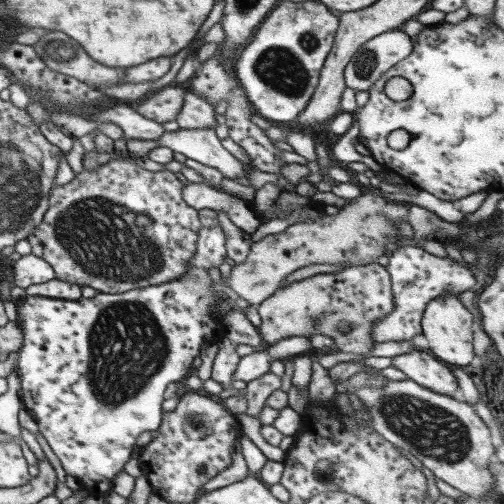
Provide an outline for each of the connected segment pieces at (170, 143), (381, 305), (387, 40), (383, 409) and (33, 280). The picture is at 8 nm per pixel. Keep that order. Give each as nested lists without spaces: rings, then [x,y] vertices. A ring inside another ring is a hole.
[[[213,128],[177,129],[173,132],[163,133],[158,143],[152,140],[139,139],[131,148],[135,149],[136,156],[145,157],[147,153],[157,146],[167,147],[174,154],[186,157],[195,162],[216,168],[223,177],[235,180],[235,177],[244,177],[244,170],[251,165],[239,163],[215,135]]]
[[[378,263],[365,266],[344,267],[334,273],[315,274],[303,280],[287,283],[269,298],[258,305],[260,325],[257,332],[263,346],[290,336],[310,336],[323,334],[333,340],[333,346],[341,352],[349,354],[367,354],[373,348],[372,325],[378,318],[387,316],[394,309],[394,299],[391,296],[390,276],[387,269]]]
[[[400,28],[372,37],[353,54],[343,69],[346,88],[367,91],[375,80],[411,53],[411,38]]]
[[[387,379],[382,387],[363,387],[353,390],[353,394],[365,410],[366,421],[370,427],[382,436],[383,440],[415,456],[437,479],[440,478],[462,495],[473,497],[475,500],[491,492],[493,479],[488,468],[489,462],[494,459],[495,449],[491,444],[489,428],[477,417],[470,404],[433,392],[409,379]]]
[[[31,253],[14,260],[13,272],[14,286],[21,289],[54,278],[53,269],[44,260],[33,256]]]

